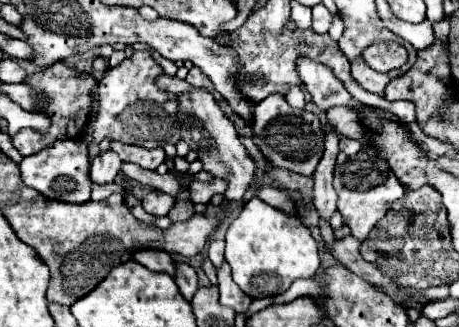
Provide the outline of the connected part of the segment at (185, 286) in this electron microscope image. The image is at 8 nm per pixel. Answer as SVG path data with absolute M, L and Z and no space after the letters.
M178 261L178 263L176 263L176 277L174 277L174 279L176 279L176 285L178 285L182 297L184 297L186 301L190 301L190 299L194 297L196 289L198 289L196 271L194 271L188 263Z

